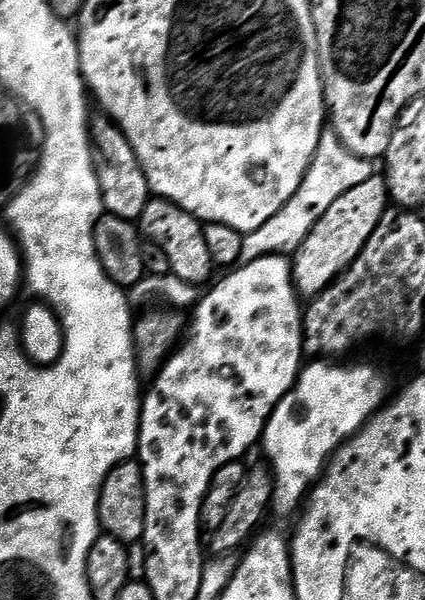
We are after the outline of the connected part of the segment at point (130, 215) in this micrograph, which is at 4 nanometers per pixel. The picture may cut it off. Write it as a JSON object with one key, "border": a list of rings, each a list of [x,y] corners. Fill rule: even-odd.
{"border":[[[106,115],[92,119],[89,124],[89,135],[95,157],[95,173],[101,186],[104,209],[112,216],[120,216],[126,220],[138,221],[139,215],[145,210],[148,200],[152,199],[151,187],[147,185],[147,175],[139,165],[133,146],[125,138],[125,134],[115,125],[114,120]]]}

